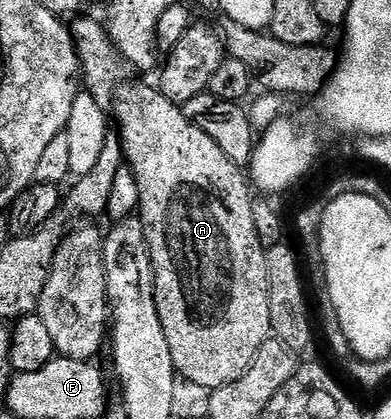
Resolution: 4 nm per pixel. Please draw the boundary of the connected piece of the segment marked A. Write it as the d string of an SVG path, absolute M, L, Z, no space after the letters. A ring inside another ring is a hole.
M76 16L72 20L76 21L70 22L69 25L71 35L75 38L75 50L79 56L81 81L85 86L86 92L91 93L93 99L97 99L99 106L105 111L109 110L114 124L115 121L119 124L117 132L120 141L123 143L123 155L126 164L137 175L137 187L141 191L137 216L139 222L143 224L145 239L151 252L151 266L155 272L157 315L161 319L161 327L165 331L165 339L169 339L169 355L173 355L175 372L182 380L184 377L189 384L196 385L197 388L204 389L204 391L225 387L225 383L233 383L235 380L241 379L241 375L245 375L245 371L249 371L257 351L267 342L267 338L272 336L271 316L269 315L267 250L264 249L261 239L257 235L257 227L253 223L253 189L249 184L248 174L240 166L235 165L233 159L229 159L229 155L225 155L225 151L221 151L221 147L217 147L217 143L213 143L213 139L209 139L209 135L205 135L205 131L201 131L201 127L189 123L189 119L185 119L182 108L173 104L169 99L165 99L163 92L154 84L134 85L131 81L123 81L122 75L119 74L121 58L115 50L115 44L111 42L111 37L107 33L106 24L100 18L98 21L95 17L83 16Z

